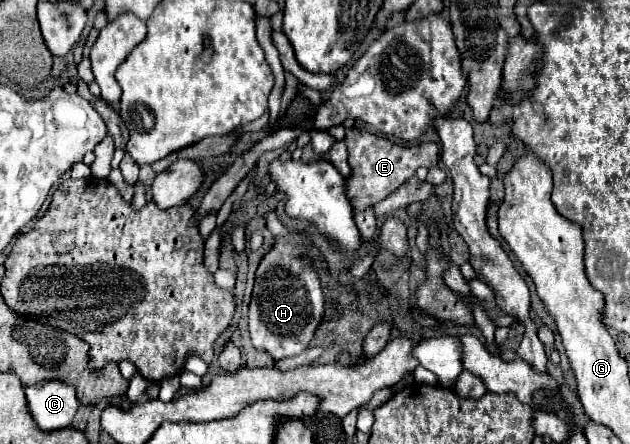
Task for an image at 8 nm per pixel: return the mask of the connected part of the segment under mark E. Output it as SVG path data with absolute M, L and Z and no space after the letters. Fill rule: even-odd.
M347 129L345 143L349 149L349 165L353 169L351 179L347 179L347 193L355 207L355 211L365 209L367 205L375 205L389 197L401 183L405 183L409 177L415 175L419 167L435 167L439 149L435 143L421 143L413 147L401 147L395 143L389 143L385 137L373 135L365 129Z

